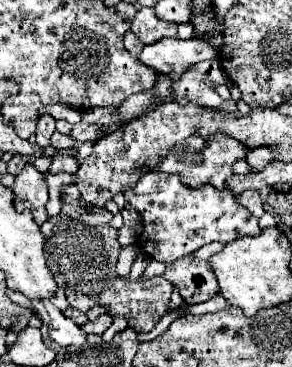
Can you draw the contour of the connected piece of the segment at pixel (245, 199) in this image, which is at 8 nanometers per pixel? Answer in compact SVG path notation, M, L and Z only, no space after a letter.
M245 190L245 192L241 192L241 194L237 194L237 202L241 204L241 206L245 206L253 216L263 216L263 212L265 212L265 204L263 204L263 198L261 198L261 194L257 192L257 190Z

